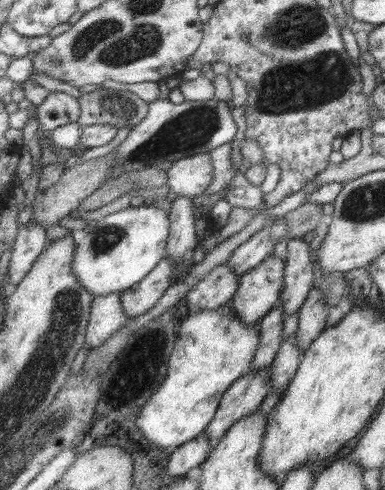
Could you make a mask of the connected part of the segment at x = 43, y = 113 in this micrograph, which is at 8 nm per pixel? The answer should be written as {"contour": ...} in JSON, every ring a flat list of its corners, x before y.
{"contour":[[48,93,44,101,35,105,39,130,45,132,69,124,76,123,80,115,78,99,65,93]]}

